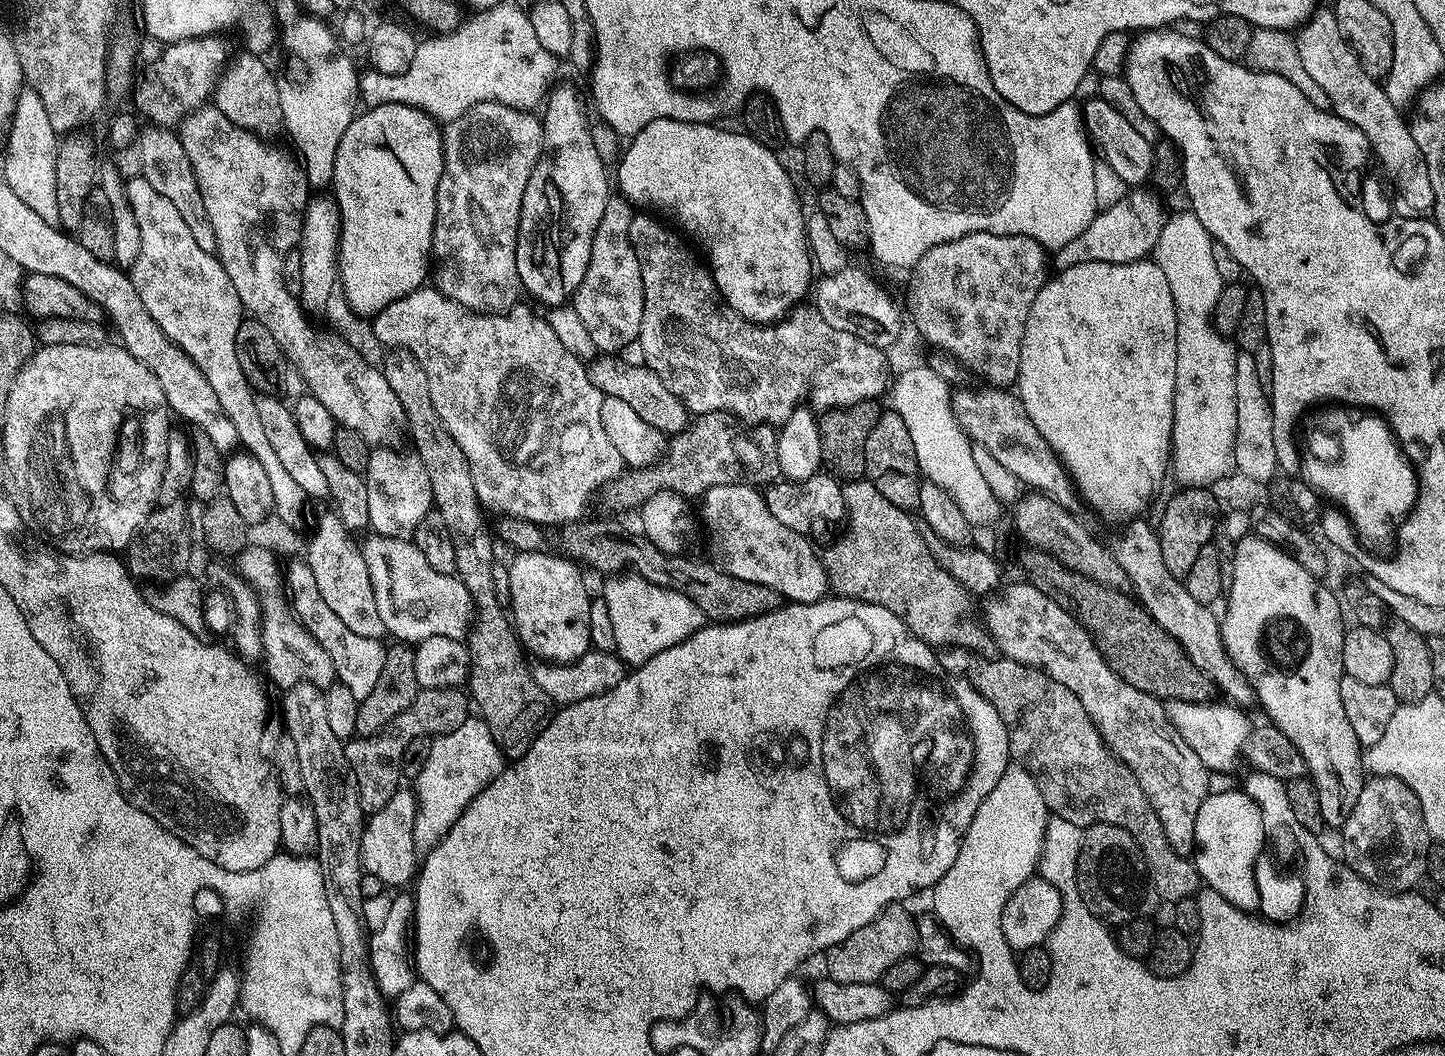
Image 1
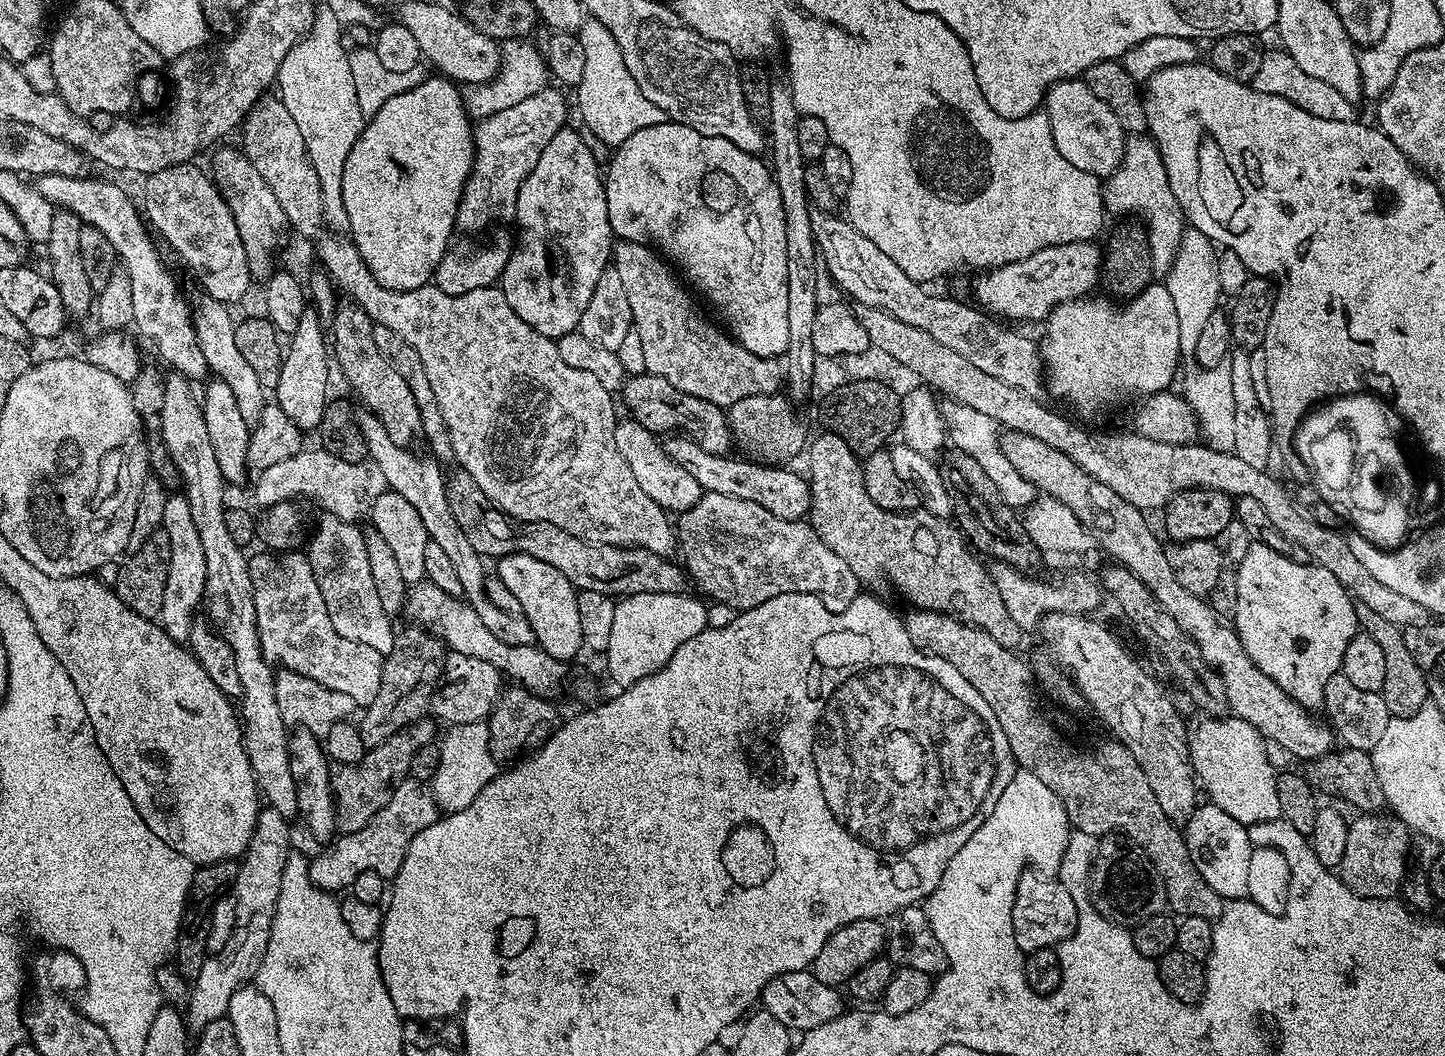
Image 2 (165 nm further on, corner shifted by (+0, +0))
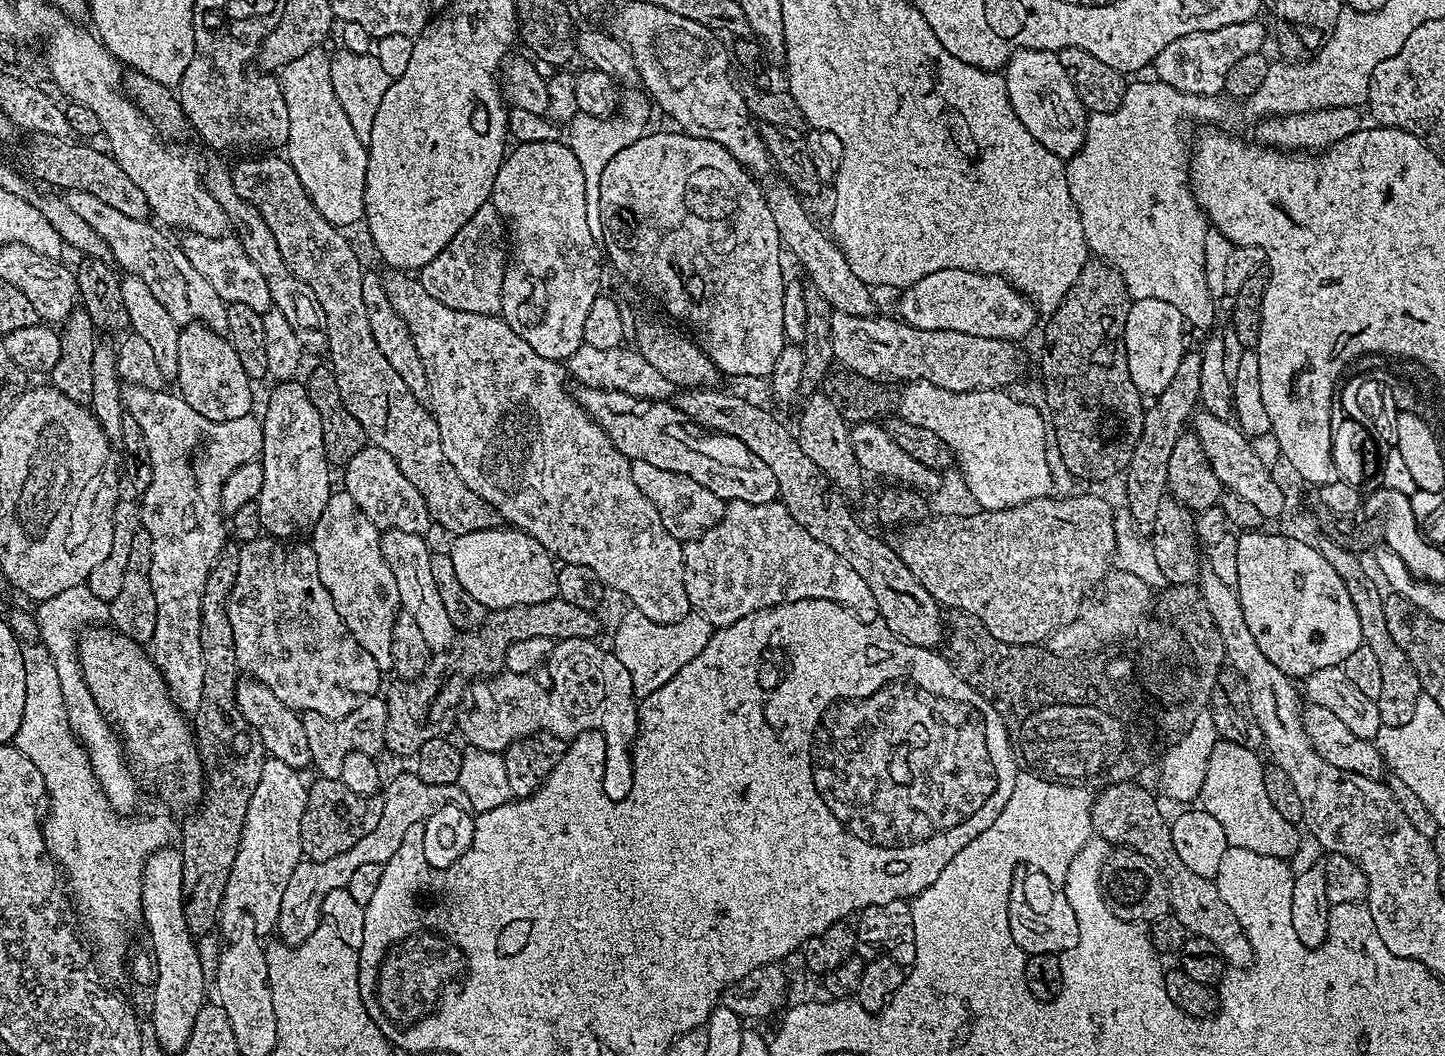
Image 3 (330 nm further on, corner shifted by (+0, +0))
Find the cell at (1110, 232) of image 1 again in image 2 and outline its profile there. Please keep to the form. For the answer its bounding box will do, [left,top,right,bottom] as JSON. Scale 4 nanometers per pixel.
[974,240,1102,322]

